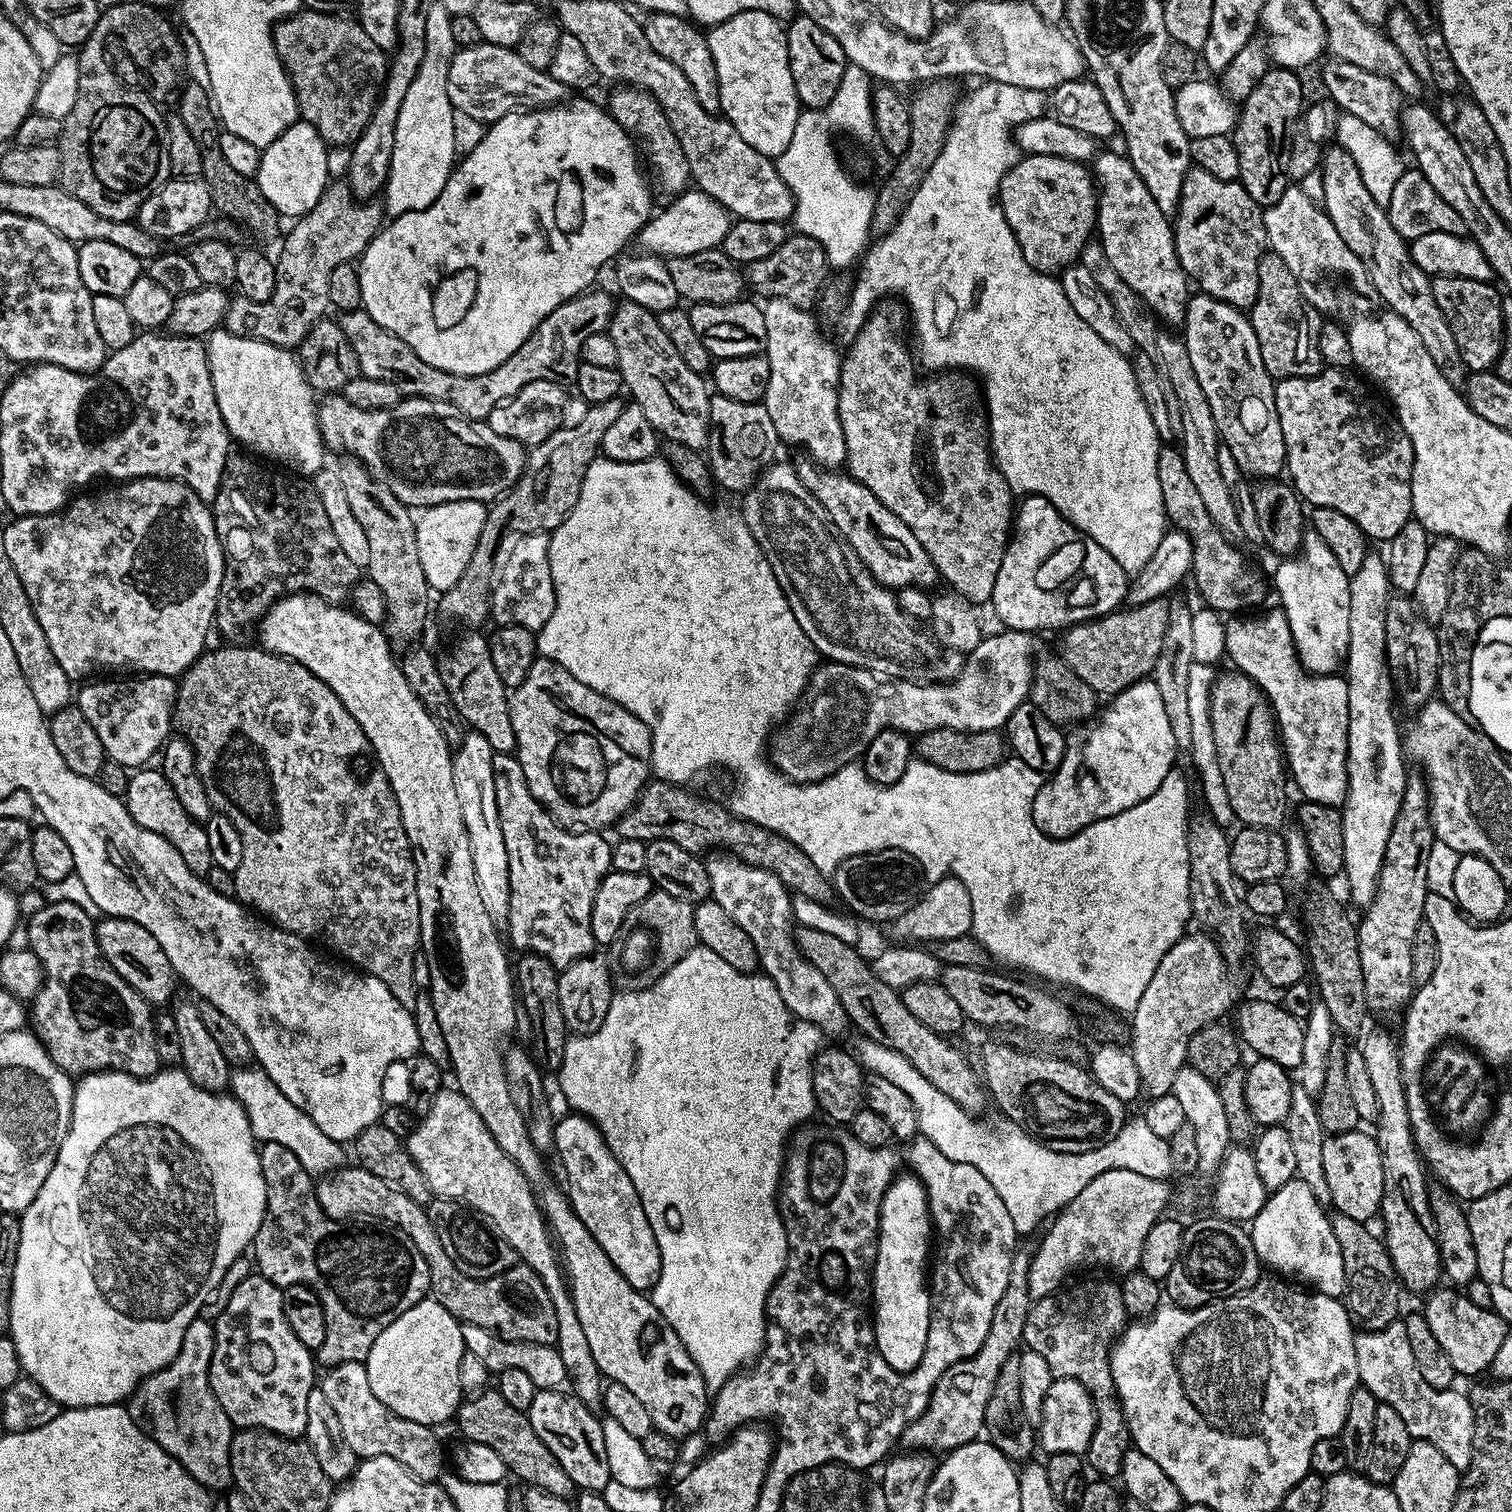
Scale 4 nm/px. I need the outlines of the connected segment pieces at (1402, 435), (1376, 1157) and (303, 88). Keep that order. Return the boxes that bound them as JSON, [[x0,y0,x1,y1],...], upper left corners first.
[[1275,368,1414,542],[1322,1130,1382,1221],[272,11,389,146]]

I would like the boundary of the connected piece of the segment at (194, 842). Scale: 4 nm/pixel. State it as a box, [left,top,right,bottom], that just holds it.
[122,766,214,877]

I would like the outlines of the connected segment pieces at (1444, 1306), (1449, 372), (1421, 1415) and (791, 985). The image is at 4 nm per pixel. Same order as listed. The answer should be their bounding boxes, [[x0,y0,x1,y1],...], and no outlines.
[[1422,1287,1510,1377],[1322,147,1466,377],[1354,1322,1476,1474],[707,854,849,1034]]

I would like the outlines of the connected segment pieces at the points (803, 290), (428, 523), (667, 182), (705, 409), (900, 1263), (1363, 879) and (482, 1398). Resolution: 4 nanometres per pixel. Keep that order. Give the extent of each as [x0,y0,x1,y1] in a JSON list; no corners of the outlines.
[[746,234,830,309],[415,500,487,592],[606,86,692,194],[606,299,710,449],[871,1174,934,1372],[1342,550,1406,906],[454,1390,577,1500]]

